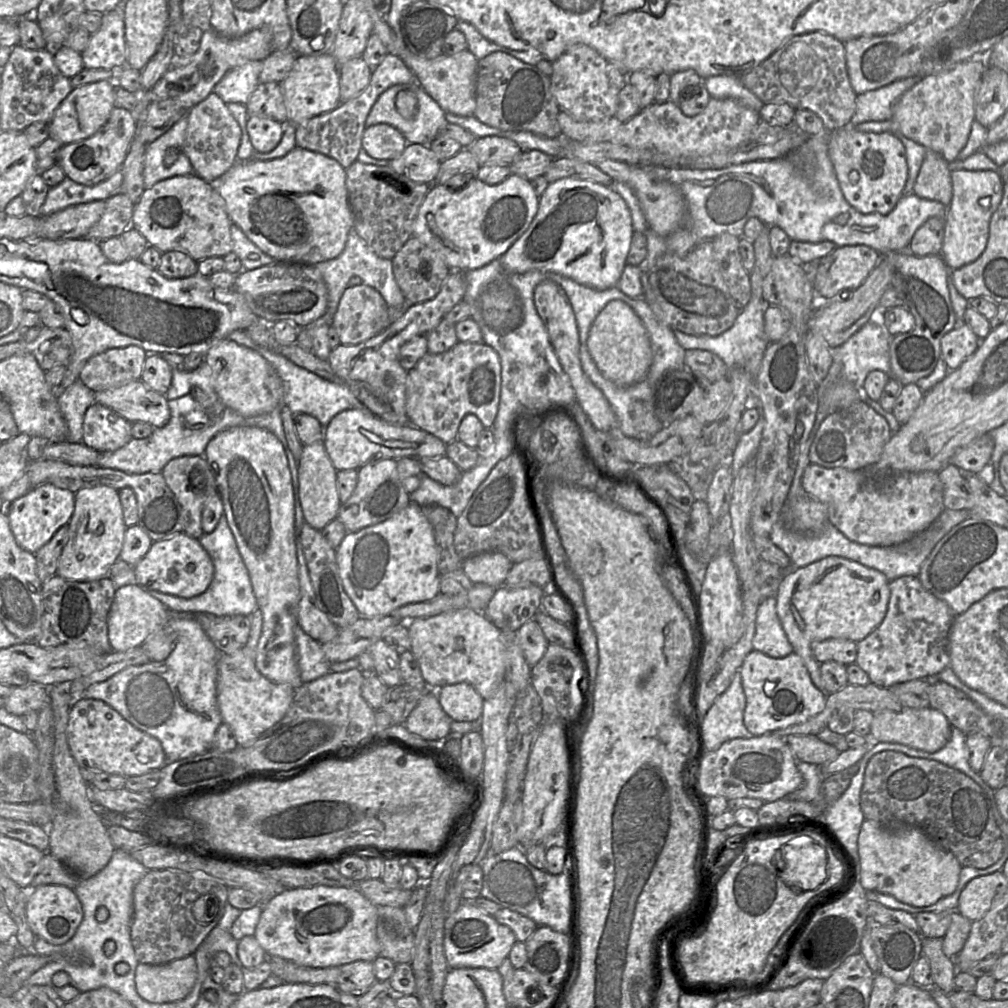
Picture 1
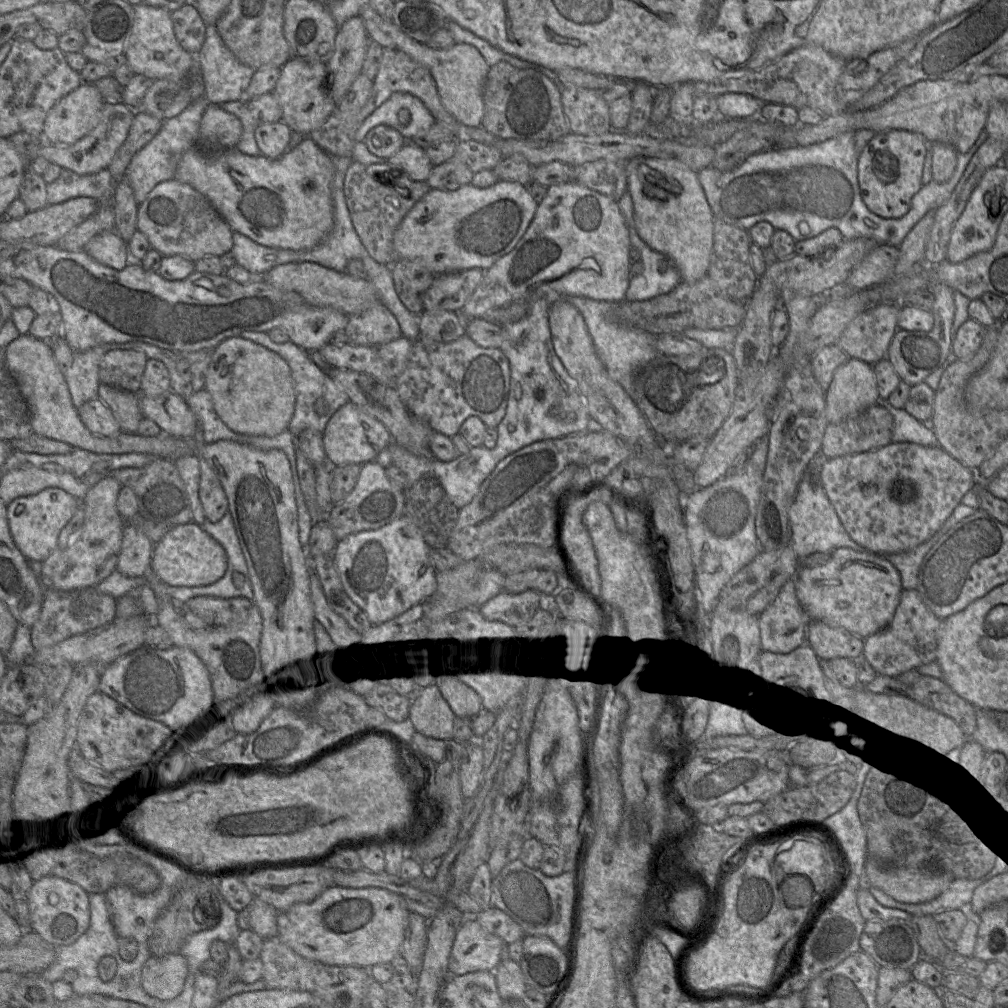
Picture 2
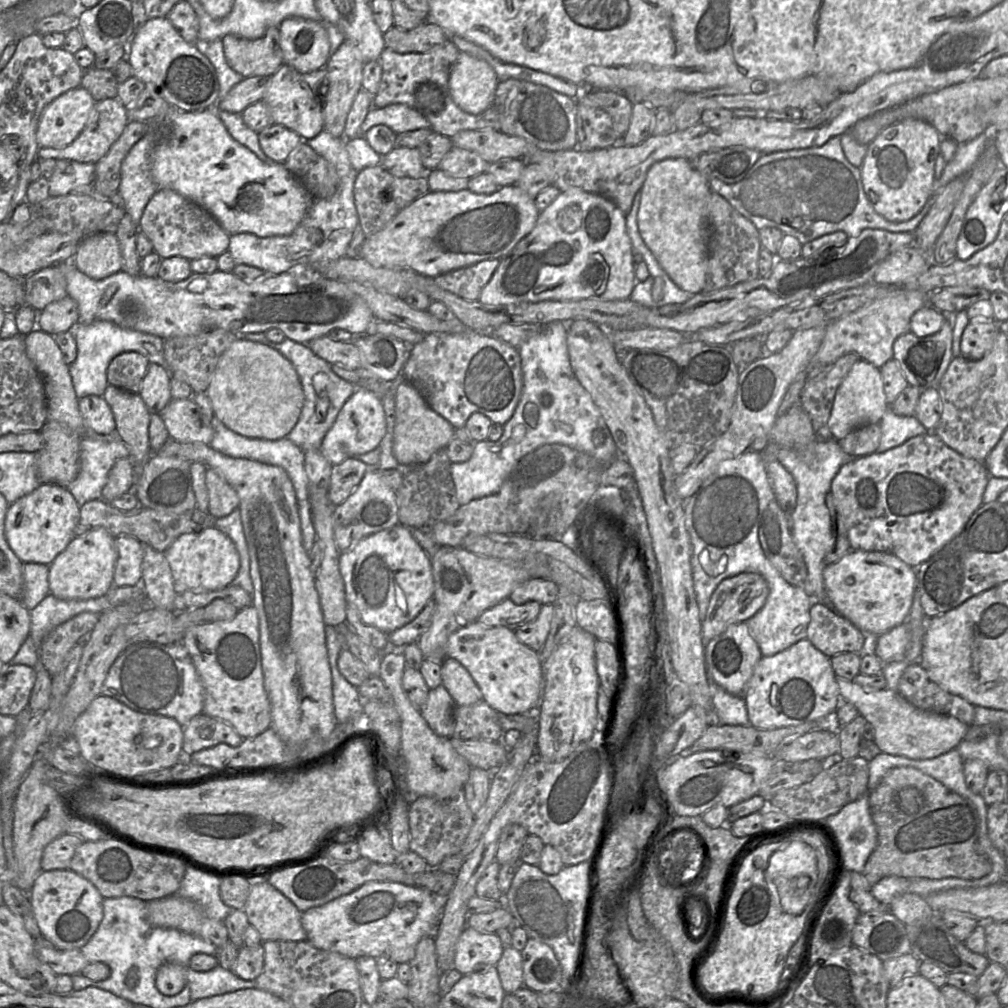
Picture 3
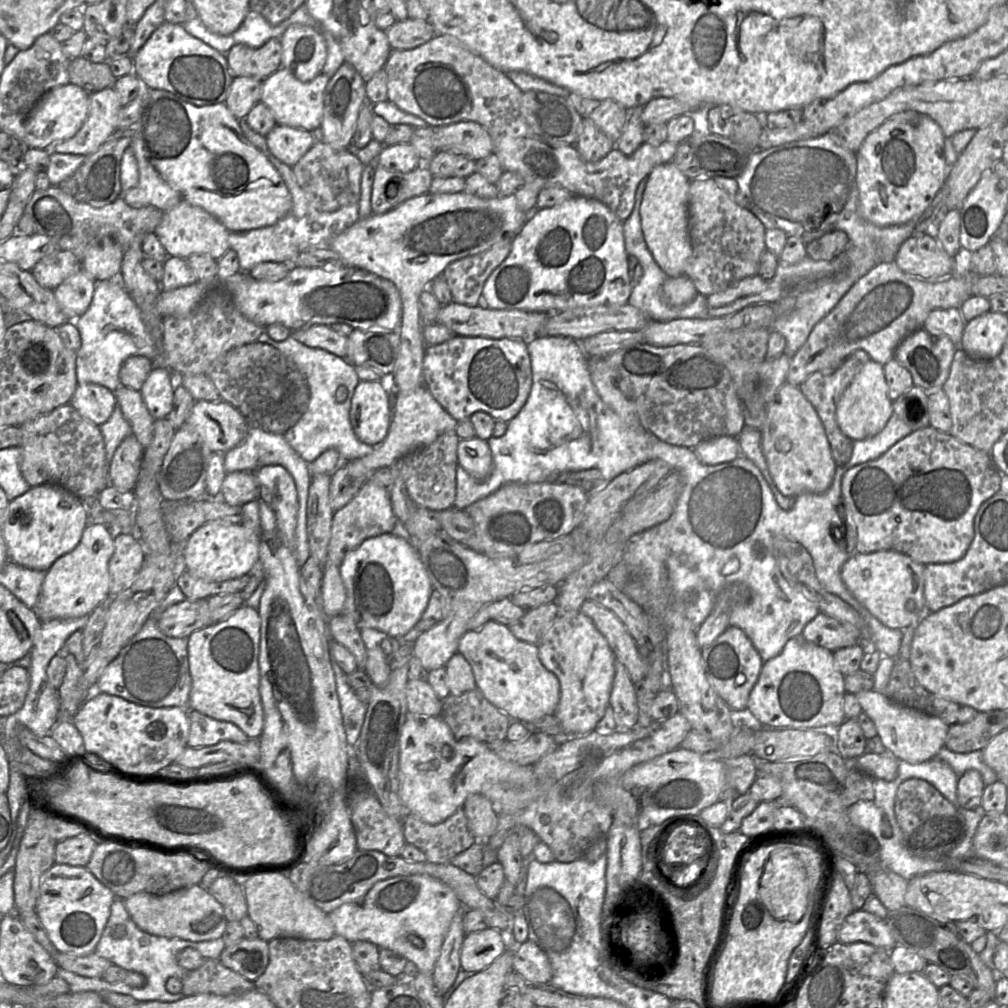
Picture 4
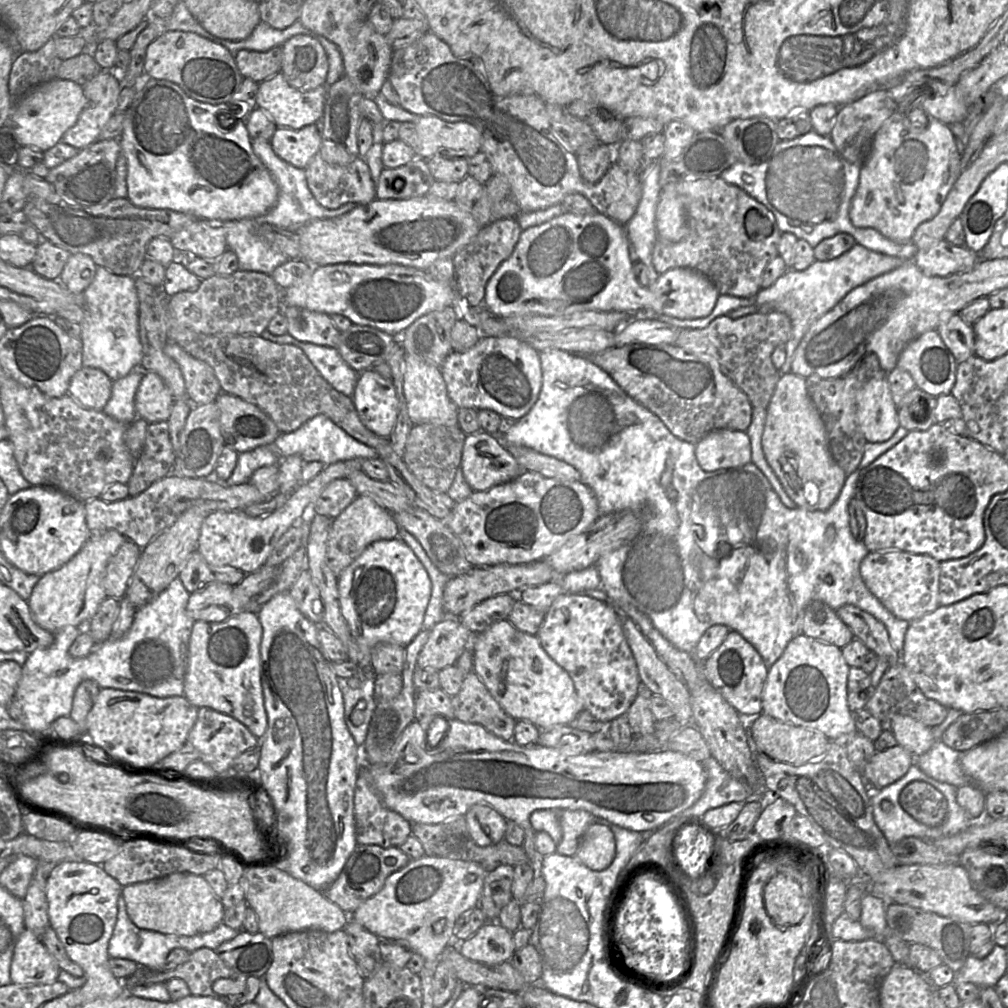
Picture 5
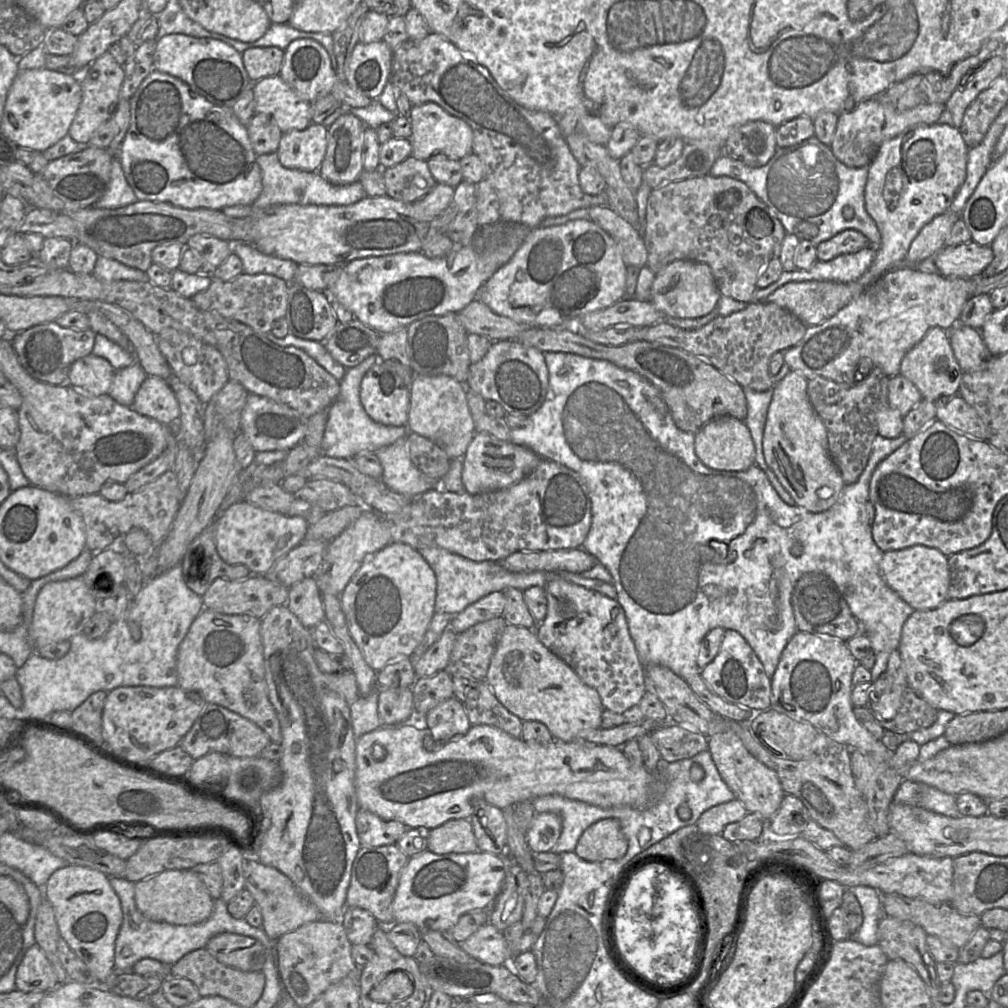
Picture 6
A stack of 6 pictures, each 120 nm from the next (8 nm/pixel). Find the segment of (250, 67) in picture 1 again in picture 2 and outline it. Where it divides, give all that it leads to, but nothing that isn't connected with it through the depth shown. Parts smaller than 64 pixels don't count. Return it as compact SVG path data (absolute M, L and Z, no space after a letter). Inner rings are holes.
M206 25L205 40L197 55L205 84L204 99L208 103L221 105L230 101L243 101L246 99L246 89L255 70L236 59L223 43L215 25Z

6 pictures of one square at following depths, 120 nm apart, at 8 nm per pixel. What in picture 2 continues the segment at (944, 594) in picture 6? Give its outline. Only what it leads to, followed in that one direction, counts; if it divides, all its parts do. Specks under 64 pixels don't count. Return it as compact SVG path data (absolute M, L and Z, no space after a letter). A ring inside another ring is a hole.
M848 547L832 551L823 565L800 567L794 580L798 600L811 620L843 628L863 639L892 621L903 591L898 570L884 554Z

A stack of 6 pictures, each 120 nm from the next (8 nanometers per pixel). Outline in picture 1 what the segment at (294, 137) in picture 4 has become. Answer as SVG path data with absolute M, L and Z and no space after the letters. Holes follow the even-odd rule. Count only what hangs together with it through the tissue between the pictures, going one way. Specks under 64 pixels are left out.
M250 115L247 120L247 131L255 151L272 151L281 141L284 125L270 118Z

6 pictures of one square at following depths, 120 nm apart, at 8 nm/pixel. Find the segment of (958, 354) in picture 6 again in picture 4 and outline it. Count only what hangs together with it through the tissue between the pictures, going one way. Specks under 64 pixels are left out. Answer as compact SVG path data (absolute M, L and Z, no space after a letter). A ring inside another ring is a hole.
M959 308L935 309L926 318L923 328L931 335L948 336L959 347L965 324Z

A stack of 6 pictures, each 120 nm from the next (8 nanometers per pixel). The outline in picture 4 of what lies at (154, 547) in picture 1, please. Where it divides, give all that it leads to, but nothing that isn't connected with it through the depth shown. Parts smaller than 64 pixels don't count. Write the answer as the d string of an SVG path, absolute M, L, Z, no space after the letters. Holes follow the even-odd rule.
M208 522L186 540L183 550L186 570L207 581L222 582L248 575L259 561L259 536L242 524Z

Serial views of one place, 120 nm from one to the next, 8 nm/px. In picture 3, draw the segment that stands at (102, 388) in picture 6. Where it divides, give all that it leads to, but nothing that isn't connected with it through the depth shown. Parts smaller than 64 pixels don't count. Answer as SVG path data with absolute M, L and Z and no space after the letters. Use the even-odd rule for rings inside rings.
M89 395L78 399L78 409L91 433L115 434L116 425L113 413L102 396Z

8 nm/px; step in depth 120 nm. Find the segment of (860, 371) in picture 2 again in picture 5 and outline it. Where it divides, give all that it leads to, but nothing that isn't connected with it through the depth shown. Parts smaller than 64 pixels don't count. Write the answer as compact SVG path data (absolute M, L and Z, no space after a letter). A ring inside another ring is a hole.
M880 370L857 394L857 424L869 443L890 439L900 426L887 373Z

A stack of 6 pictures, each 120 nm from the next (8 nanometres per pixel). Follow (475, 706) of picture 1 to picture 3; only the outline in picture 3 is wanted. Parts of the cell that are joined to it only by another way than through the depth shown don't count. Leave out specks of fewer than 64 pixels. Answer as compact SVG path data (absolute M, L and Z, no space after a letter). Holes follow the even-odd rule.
M446 657L442 662L442 684L456 706L472 705L483 700L483 694L469 671L456 659Z

